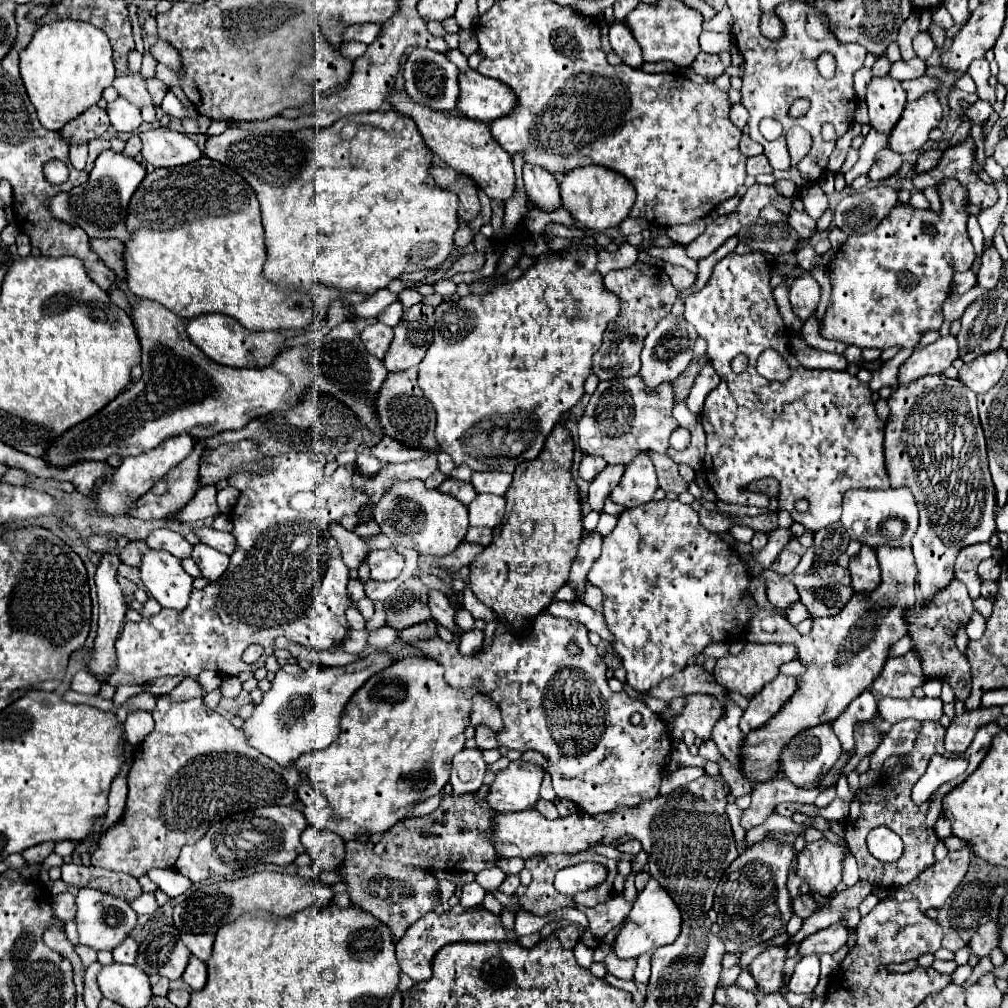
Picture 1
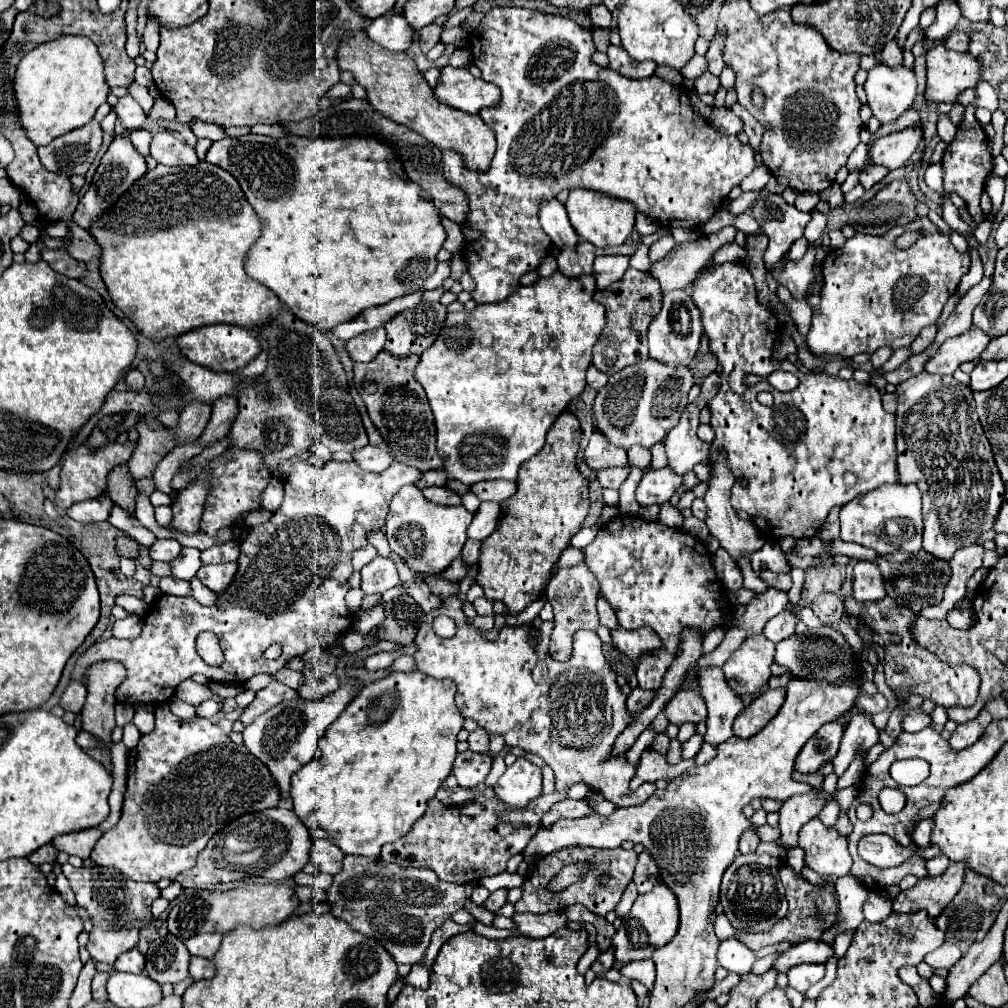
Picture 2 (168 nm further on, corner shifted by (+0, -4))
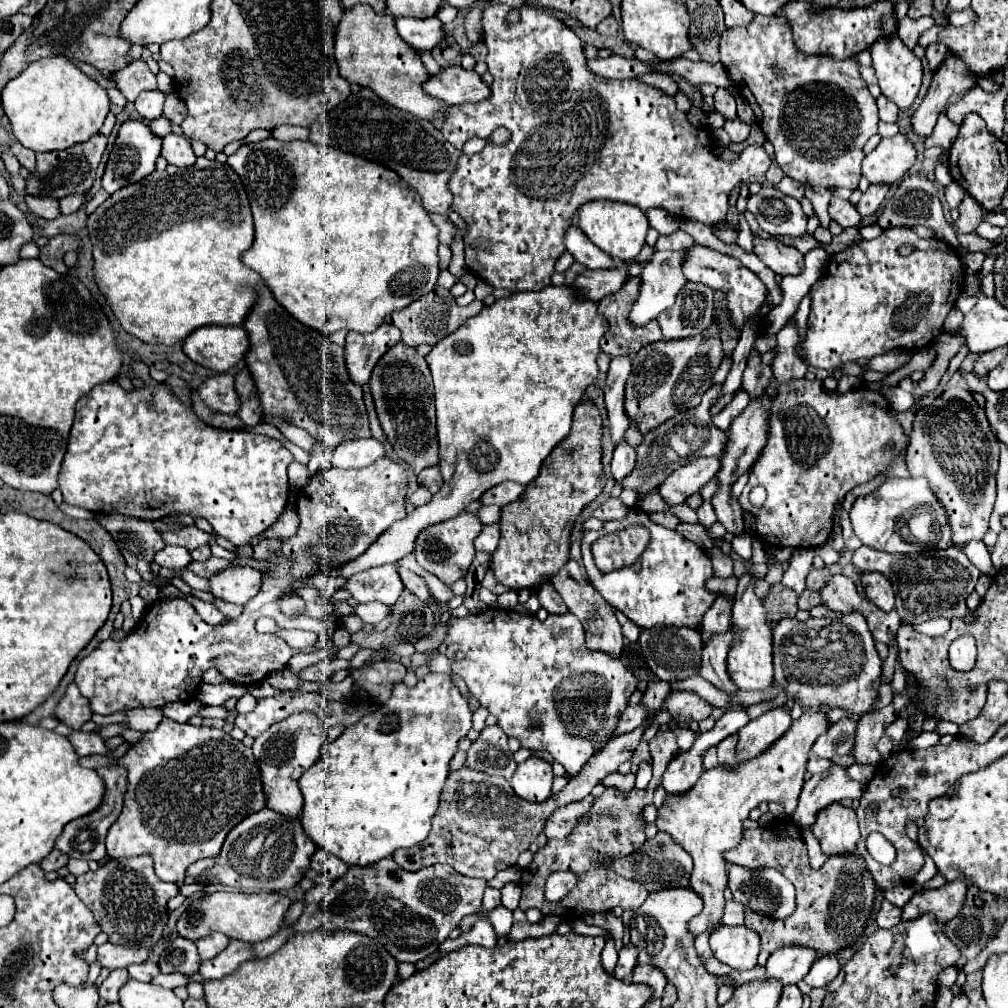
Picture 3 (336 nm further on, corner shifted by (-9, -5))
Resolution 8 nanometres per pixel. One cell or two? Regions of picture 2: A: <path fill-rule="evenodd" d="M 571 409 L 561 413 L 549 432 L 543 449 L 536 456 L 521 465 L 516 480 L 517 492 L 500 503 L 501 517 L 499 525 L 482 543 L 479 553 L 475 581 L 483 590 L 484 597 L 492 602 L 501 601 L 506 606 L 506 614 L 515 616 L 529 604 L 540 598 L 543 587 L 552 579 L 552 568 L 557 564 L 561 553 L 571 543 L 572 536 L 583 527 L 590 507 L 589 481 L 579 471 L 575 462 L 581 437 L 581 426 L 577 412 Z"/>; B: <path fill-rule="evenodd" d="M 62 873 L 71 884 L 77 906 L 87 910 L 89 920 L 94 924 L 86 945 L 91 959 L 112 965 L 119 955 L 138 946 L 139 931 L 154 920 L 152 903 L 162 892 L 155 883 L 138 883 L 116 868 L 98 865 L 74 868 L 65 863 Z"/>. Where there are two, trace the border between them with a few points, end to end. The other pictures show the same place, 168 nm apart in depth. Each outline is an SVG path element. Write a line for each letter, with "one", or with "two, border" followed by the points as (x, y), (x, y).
A: one
B: two, border (94, 927), (98, 926), (107, 929), (112, 926), (123, 926), (132, 927), (138, 931)

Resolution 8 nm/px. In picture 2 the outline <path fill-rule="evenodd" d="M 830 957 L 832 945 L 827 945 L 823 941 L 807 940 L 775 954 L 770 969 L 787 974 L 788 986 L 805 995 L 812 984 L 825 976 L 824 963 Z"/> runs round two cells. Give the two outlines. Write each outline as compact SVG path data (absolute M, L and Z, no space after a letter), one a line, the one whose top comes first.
M807 940L775 954L770 969L787 974L791 968L801 964L824 964L830 957L832 957L832 945L827 945L823 941Z
M801 964L793 967L787 973L788 986L805 995L812 984L819 982L825 976L825 972L824 964Z

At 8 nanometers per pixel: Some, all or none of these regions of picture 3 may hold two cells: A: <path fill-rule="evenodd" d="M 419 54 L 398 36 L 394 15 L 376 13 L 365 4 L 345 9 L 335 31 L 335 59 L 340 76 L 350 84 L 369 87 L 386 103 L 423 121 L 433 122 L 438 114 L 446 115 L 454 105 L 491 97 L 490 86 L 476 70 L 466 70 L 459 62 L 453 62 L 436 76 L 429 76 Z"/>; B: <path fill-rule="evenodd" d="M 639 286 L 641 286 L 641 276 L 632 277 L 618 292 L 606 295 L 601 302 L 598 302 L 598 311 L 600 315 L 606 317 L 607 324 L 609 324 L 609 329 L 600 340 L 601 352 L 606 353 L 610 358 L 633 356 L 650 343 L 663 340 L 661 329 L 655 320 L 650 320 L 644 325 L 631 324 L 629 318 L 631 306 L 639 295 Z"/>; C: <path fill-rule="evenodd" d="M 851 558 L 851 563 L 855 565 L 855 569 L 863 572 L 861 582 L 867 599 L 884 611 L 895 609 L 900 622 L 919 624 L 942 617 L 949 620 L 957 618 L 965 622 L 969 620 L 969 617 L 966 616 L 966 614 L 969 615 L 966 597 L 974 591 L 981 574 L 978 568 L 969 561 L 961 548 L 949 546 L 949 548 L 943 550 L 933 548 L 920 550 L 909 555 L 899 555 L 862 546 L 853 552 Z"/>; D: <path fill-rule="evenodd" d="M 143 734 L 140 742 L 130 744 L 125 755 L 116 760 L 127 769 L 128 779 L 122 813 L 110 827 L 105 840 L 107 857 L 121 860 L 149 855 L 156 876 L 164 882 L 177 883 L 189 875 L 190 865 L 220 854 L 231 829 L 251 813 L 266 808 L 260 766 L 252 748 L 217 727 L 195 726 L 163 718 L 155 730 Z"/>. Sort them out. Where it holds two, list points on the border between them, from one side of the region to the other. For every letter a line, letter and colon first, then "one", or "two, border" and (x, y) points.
A: two, border (429, 76), (422, 85), (423, 89), (431, 96), (443, 100), (449, 106)
B: one
C: two, border (863, 572), (878, 571), (890, 583), (894, 594), (895, 608)
D: one

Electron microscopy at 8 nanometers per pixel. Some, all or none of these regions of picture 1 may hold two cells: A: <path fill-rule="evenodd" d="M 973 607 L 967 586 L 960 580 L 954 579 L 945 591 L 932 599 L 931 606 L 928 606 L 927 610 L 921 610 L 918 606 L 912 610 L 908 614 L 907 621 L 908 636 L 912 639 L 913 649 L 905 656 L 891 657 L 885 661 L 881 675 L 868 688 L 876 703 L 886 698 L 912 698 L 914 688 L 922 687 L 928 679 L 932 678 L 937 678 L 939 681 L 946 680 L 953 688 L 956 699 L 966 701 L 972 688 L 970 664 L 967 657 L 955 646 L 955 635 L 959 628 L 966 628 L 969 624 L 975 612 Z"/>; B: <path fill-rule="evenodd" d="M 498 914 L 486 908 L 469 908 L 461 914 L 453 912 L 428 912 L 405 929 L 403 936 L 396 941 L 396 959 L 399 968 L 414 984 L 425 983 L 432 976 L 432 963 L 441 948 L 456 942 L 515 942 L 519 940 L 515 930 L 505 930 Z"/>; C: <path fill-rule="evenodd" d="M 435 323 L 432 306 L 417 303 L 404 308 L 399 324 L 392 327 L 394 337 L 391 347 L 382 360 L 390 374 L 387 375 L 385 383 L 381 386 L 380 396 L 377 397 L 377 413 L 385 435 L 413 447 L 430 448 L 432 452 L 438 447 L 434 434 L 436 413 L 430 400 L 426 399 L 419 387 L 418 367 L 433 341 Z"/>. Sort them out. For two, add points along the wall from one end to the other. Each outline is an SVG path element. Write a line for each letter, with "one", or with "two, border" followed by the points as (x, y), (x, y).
A: two, border (913, 649), (916, 648), (919, 651), (921, 667), (928, 678)
B: one
C: two, border (417, 367), (408, 367), (402, 371), (392, 371), (390, 373)

